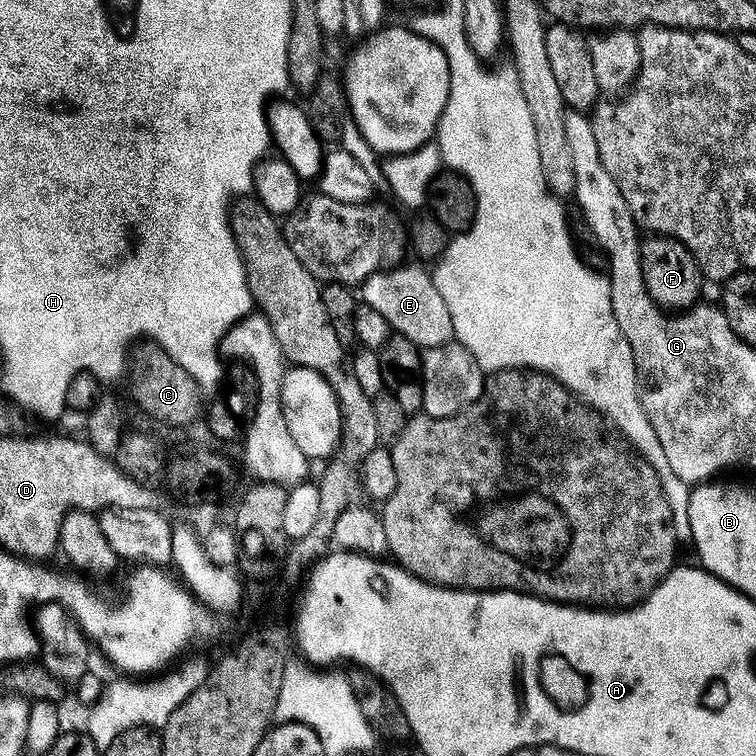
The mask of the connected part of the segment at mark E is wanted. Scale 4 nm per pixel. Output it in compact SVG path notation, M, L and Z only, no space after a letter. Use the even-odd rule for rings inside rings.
M411 263L374 273L359 285L358 296L363 304L382 313L395 335L410 338L421 350L437 348L453 339L450 310L442 294L438 294L438 286L434 286L431 271L419 263Z

